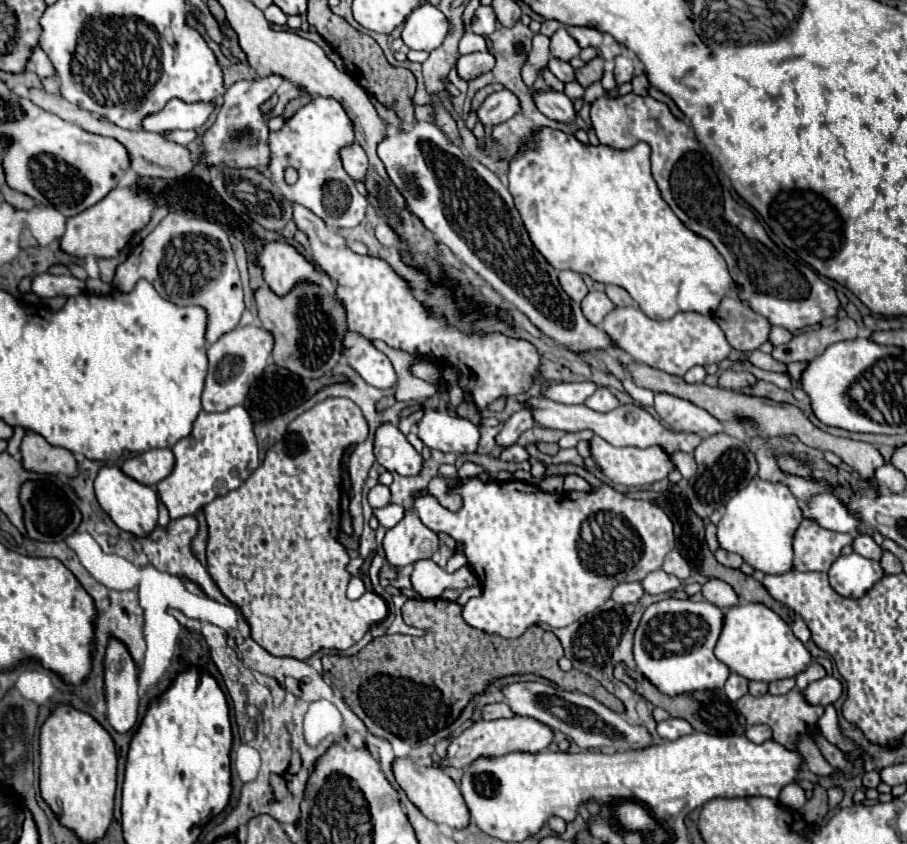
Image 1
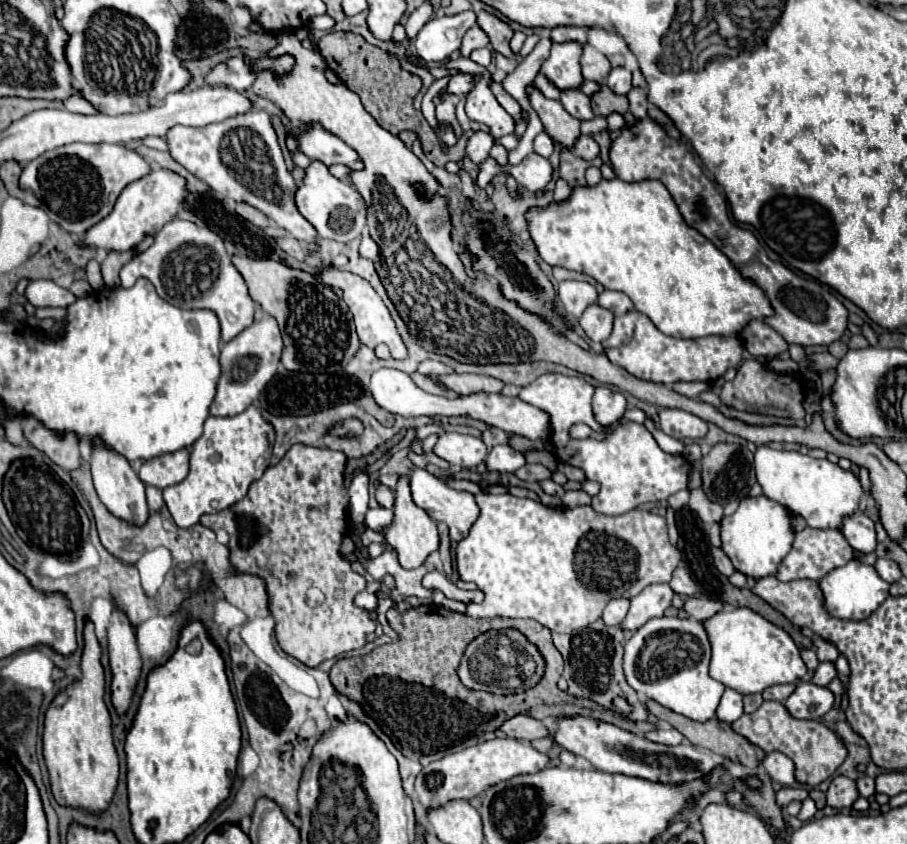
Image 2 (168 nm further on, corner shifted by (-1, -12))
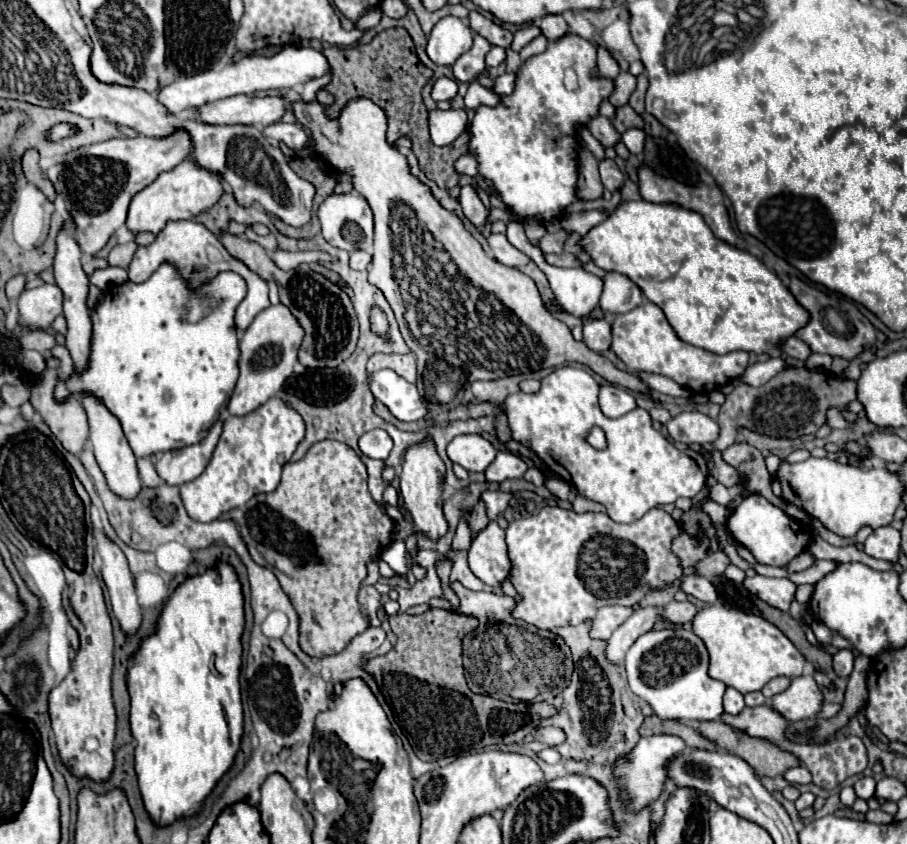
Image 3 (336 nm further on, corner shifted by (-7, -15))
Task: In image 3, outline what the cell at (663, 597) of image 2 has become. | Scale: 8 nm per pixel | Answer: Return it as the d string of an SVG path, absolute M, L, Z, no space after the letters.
M640 608L636 610L620 628L616 628L616 632L608 638L606 642L606 660L610 664L622 666L624 664L624 656L628 652L628 648L642 636L646 634L654 622L660 618L660 610L658 608Z

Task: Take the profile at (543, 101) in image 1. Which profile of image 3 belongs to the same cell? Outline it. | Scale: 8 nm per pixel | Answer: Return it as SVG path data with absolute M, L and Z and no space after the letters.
M614 160L600 162L600 176L602 176L602 184L610 192L616 192L616 190L620 190L624 186L624 174L620 172L620 168L616 166Z

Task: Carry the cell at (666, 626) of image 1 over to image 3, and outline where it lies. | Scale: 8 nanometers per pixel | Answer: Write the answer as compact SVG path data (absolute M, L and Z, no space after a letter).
M664 628L646 632L626 654L626 672L630 690L646 700L654 714L664 720L706 722L722 716L722 696L726 686L708 676L708 650L704 642L684 628Z

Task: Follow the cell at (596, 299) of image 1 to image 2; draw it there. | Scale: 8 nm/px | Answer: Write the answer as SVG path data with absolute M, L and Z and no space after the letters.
M590 305L580 317L580 327L592 341L602 343L612 331L612 321L614 315L608 309L602 309L600 305Z

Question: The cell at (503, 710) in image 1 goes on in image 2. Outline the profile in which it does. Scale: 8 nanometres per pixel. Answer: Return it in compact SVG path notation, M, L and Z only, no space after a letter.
M514 715L510 719L506 719L500 727L502 733L506 733L508 737L516 737L520 741L534 741L538 737L546 737L548 735L548 729L542 721L538 719L532 719L528 715Z

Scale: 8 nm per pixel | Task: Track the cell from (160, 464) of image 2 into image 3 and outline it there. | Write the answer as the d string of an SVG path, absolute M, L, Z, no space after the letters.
M218 420L202 442L180 450L164 452L156 462L156 470L160 478L172 486L180 486L184 482L198 478L212 458L212 452L222 434L222 426L224 426L224 420Z

